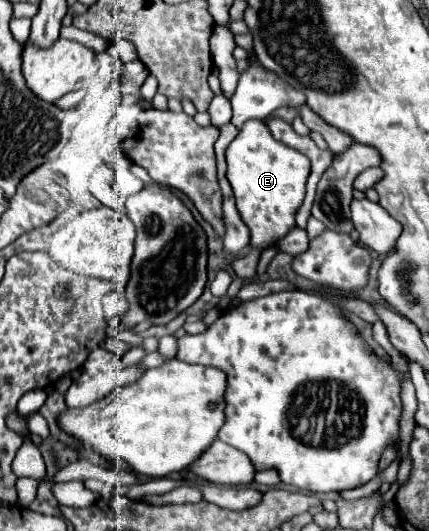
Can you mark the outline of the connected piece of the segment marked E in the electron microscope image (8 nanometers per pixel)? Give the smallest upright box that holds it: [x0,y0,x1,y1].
[226,120,310,278]

